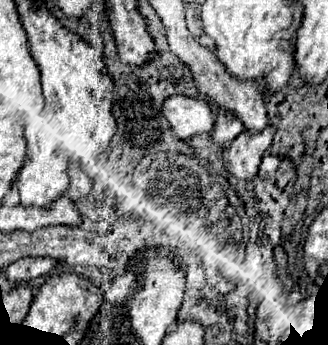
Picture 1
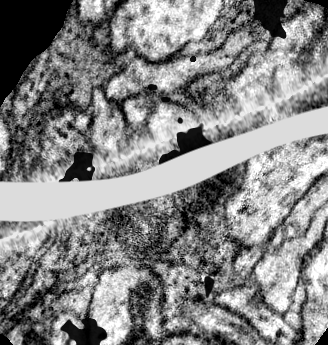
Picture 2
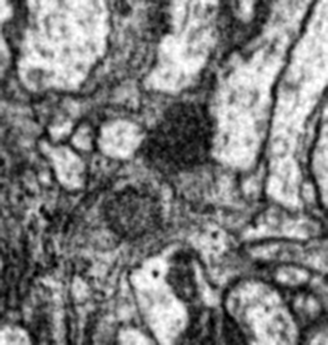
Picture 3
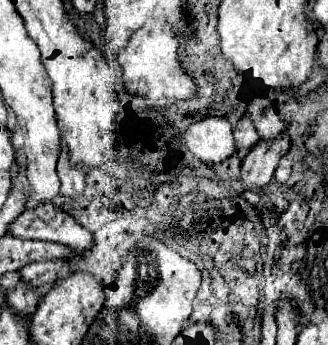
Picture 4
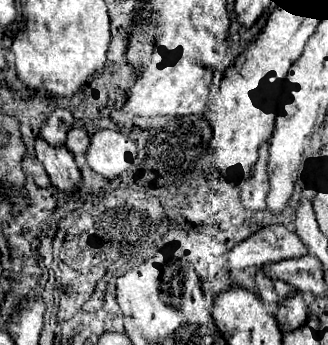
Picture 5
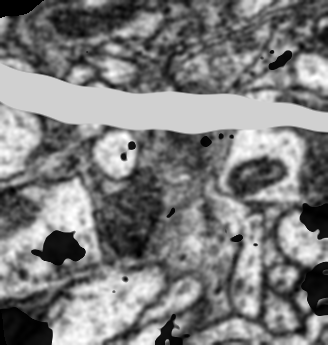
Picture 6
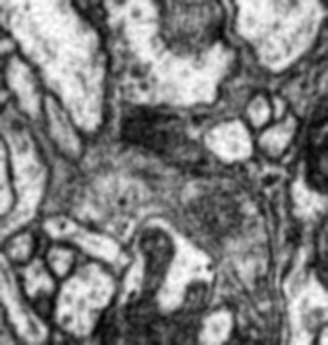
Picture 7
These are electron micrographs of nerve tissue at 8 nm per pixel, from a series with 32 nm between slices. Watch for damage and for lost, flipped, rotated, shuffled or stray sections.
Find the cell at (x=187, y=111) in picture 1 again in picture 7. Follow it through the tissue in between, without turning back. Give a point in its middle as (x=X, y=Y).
(x=232, y=142)

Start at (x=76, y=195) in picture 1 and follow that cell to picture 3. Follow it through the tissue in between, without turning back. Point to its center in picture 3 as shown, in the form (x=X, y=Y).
(x=250, y=187)

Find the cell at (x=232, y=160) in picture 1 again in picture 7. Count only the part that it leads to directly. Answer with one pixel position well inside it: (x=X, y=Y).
(x=274, y=141)

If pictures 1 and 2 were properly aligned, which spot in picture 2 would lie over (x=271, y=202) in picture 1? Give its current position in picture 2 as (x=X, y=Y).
(x=59, y=153)

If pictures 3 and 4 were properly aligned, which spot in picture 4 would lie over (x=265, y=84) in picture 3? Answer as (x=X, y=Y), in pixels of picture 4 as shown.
(x=62, y=84)

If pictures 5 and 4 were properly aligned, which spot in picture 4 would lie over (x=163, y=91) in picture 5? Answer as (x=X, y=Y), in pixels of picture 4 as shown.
(x=164, y=77)

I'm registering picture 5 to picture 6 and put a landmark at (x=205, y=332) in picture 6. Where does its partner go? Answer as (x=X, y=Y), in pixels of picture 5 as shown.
(x=300, y=196)

